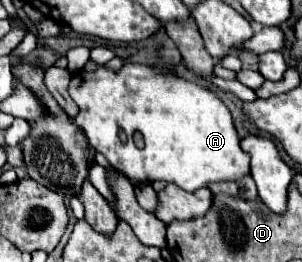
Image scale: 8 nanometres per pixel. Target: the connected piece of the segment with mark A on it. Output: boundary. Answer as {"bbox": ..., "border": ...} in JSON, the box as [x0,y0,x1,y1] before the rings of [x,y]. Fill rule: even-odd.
{"bbox":[69,63,249,191],"border":[[[127,63],[119,71],[109,71],[101,67],[93,73],[89,71],[73,73],[69,95],[79,105],[79,115],[75,117],[77,119],[75,125],[85,131],[95,151],[103,153],[107,161],[131,181],[137,183],[165,181],[165,183],[175,183],[185,191],[197,191],[211,183],[241,181],[243,177],[249,175],[249,155],[241,149],[241,137],[233,125],[233,117],[229,109],[213,91],[193,81],[187,81],[177,75],[165,77],[163,73],[157,73],[147,65]],[[120,128],[127,135],[127,143],[121,143]],[[135,129],[143,133],[145,139],[143,147],[135,147],[133,143]]]}

